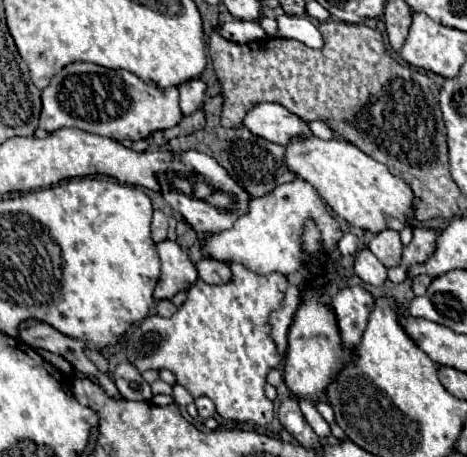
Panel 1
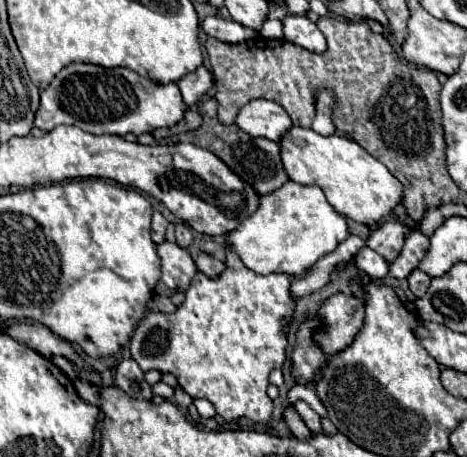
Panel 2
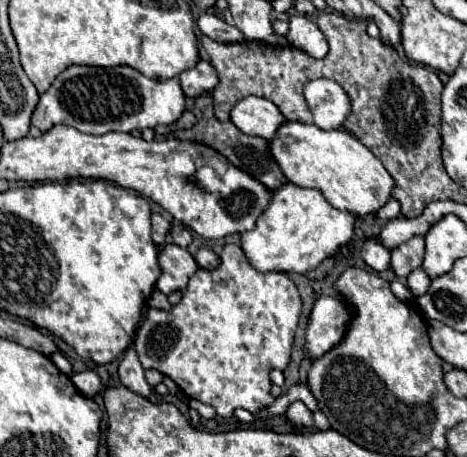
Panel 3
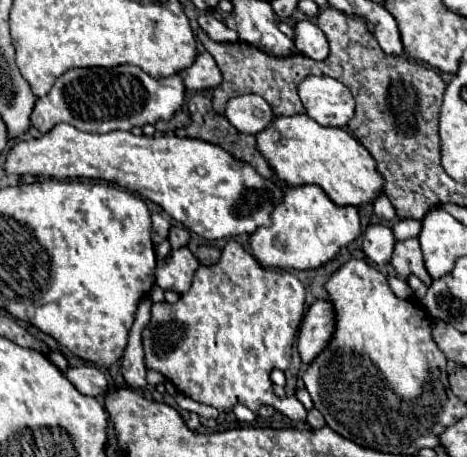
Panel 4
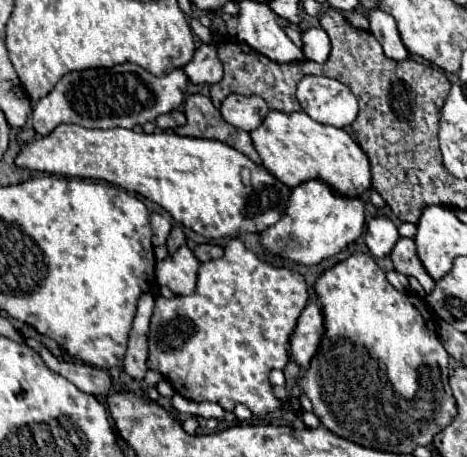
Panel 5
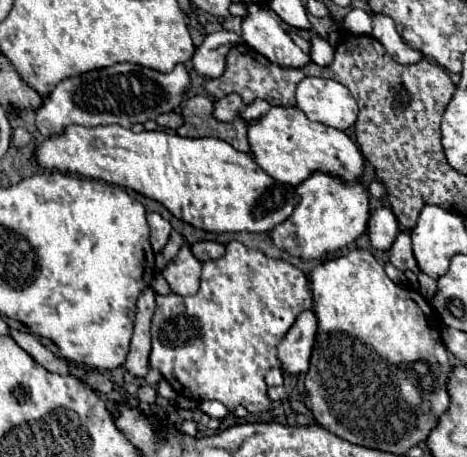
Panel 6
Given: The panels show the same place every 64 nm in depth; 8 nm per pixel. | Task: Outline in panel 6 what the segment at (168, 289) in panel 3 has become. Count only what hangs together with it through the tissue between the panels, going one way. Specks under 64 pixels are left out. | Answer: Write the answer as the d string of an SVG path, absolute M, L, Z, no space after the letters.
M182 246L176 258L170 260L166 268L160 270L160 274L170 284L174 294L192 296L198 292L198 286L200 286L200 270L202 270L202 264L194 258L194 254L190 252L190 246Z

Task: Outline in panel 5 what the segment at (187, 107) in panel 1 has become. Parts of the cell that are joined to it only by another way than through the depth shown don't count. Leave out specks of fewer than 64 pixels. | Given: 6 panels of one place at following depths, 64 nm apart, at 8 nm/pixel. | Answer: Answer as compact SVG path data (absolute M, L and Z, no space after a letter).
M202 44L190 64L186 64L182 70L192 84L218 84L222 80L222 64L216 56L216 44Z

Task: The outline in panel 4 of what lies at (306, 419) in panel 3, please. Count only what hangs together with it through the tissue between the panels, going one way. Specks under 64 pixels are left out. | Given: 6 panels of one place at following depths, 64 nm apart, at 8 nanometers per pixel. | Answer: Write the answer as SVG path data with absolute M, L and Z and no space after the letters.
M228 240L222 250L220 262L214 266L200 266L194 274L192 286L180 296L176 304L154 304L152 318L142 332L144 364L148 370L164 374L180 394L196 402L214 406L218 412L230 412L236 404L244 404L252 412L270 404L290 420L306 422L306 408L300 400L284 400L274 396L270 372L274 368L288 368L292 344L304 312L304 286L300 280L284 270L262 268L250 252L238 242Z

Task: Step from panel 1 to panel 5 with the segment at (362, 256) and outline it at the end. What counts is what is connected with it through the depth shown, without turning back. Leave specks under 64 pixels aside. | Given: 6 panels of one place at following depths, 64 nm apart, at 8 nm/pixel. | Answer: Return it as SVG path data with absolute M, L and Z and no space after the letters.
M380 216L380 218L372 218L368 222L364 242L374 258L384 258L384 256L390 256L398 238L400 238L400 234L398 234L398 228L394 226L394 222L386 216Z

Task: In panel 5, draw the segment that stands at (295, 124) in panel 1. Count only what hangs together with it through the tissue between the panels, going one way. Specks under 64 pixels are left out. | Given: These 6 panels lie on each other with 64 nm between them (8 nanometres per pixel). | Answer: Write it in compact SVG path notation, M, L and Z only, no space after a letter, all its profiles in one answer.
M230 94L220 108L220 114L228 124L246 132L256 130L264 122L268 112L270 108L260 96L240 96L240 94Z

